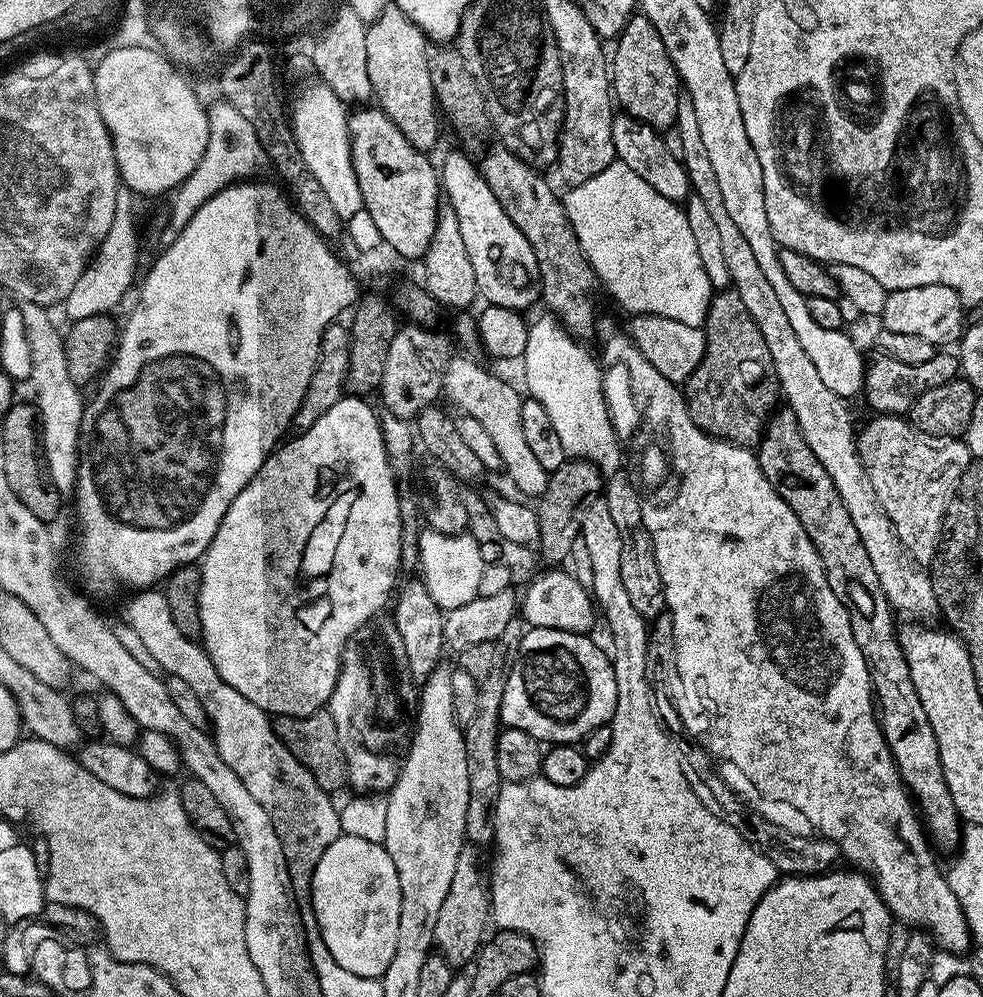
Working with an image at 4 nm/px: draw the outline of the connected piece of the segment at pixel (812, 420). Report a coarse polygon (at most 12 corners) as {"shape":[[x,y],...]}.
{"shape":[[687,94],[674,127],[731,287],[758,322],[783,403],[822,462],[893,613],[935,621],[933,577],[898,538],[822,382],[722,206]]}

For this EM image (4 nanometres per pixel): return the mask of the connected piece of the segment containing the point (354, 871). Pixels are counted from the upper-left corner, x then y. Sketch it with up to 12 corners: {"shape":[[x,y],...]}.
{"shape":[[341,834],[314,866],[334,962],[380,980],[398,946],[398,870]]}

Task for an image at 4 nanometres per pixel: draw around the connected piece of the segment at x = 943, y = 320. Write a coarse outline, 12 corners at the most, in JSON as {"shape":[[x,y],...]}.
{"shape":[[950,286],[889,292],[885,332],[952,346],[966,305]]}

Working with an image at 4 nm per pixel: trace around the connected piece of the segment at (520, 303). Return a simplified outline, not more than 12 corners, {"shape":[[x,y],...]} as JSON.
{"shape":[[452,152],[438,175],[458,214],[477,293],[525,310],[540,271],[477,161]]}

